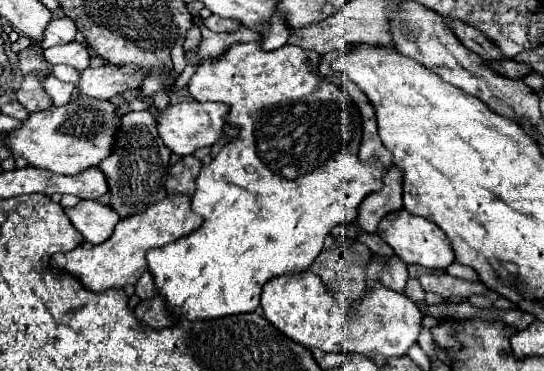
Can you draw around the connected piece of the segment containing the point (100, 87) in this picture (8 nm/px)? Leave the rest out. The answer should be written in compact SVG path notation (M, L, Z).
M104 64L100 68L86 68L80 72L76 90L84 96L98 100L110 100L112 96L138 88L144 78L144 70L136 66L112 66Z

